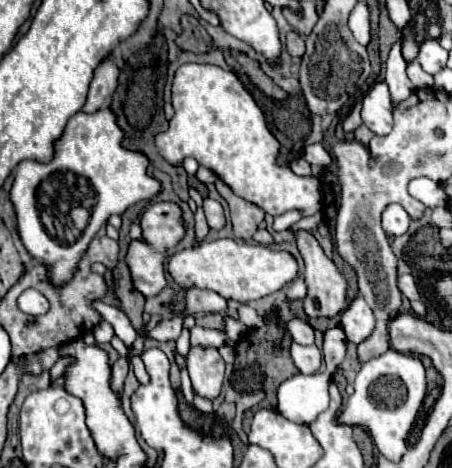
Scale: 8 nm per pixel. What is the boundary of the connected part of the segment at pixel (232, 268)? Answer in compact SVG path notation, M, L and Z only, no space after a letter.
M216 239L202 241L198 247L190 247L174 253L168 259L168 273L176 281L182 291L192 287L216 291L224 299L232 299L238 303L248 303L260 299L268 293L278 291L284 283L292 281L298 273L298 265L294 257L286 251L272 251L264 245L238 243L234 239Z

